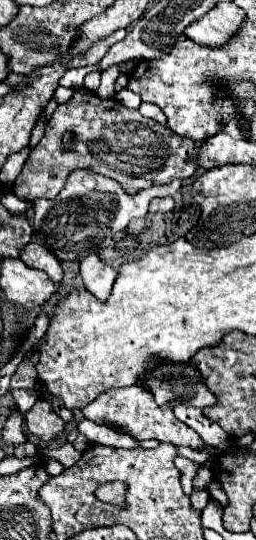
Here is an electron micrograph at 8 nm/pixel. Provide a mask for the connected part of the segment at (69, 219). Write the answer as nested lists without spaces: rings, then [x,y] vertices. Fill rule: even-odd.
[[[84,169],[74,171],[54,201],[34,201],[36,213],[32,221],[32,239],[38,239],[38,243],[44,245],[58,261],[82,261],[88,251],[92,253],[108,247],[110,243],[104,243],[106,237],[126,229],[132,219],[144,217],[148,213],[148,203],[154,197],[172,197],[181,187],[181,180],[174,180],[168,185],[154,185],[136,195],[128,195],[114,179]]]

